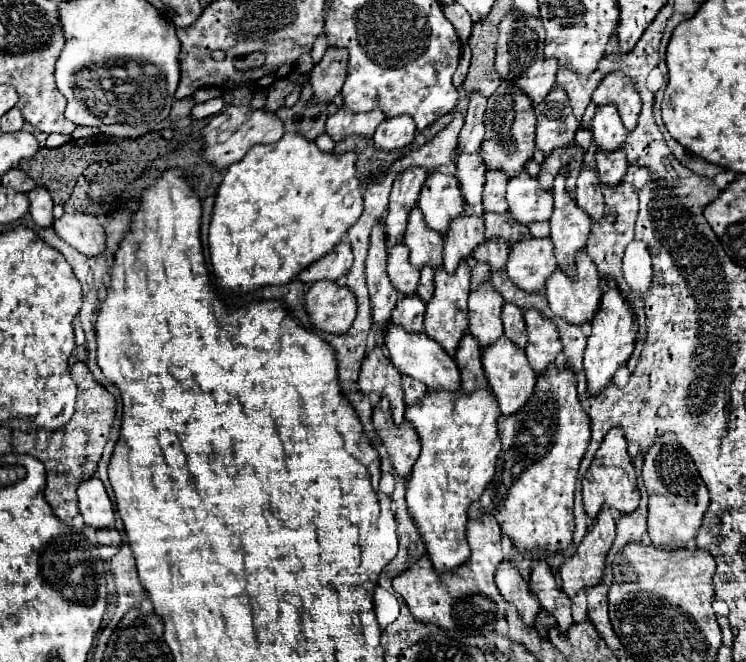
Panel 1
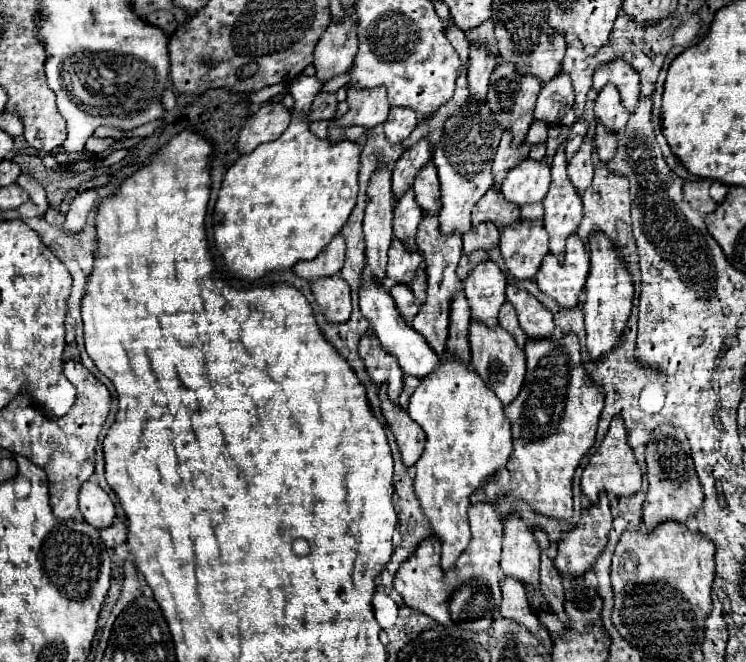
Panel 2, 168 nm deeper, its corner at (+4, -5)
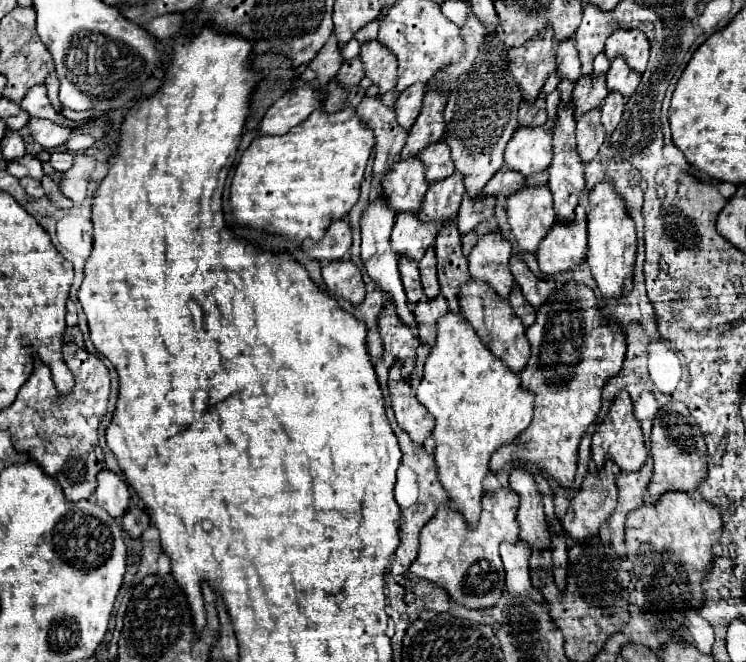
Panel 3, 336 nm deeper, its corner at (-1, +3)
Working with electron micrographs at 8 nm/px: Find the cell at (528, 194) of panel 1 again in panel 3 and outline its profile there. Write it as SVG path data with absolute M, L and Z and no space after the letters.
M519 127L505 149L505 163L523 177L541 173L551 163L551 131L545 127Z

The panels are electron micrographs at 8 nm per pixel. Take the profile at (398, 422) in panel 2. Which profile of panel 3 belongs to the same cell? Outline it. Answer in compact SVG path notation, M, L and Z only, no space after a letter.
M395 361L395 365L389 371L389 397L393 411L397 415L397 423L409 433L409 437L415 443L423 443L427 435L431 435L435 427L435 417L419 405L415 391L411 389L409 381L403 381L405 377L401 375L401 361Z

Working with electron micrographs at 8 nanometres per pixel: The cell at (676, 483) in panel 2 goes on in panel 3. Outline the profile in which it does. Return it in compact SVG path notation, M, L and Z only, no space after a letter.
M667 403L659 409L653 433L651 433L651 455L653 455L653 477L649 483L651 499L659 499L665 491L685 491L697 493L699 483L707 475L707 447L703 441L703 433L693 421L687 405L683 403Z

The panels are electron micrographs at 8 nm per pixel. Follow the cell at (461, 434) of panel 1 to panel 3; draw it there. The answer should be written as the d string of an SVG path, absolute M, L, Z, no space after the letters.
M447 311L445 317L437 321L437 341L425 361L425 375L417 387L417 399L435 417L433 437L437 441L435 461L441 485L449 491L453 505L465 515L469 525L477 525L481 513L483 479L489 473L491 455L505 443L511 443L533 417L533 393L521 387L521 377L513 373L499 357L491 355L487 345L479 339L471 323L459 315Z

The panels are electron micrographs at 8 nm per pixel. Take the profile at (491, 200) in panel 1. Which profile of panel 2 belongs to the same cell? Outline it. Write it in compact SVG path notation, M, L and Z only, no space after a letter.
M506 131L500 139L500 145L498 145L498 151L496 151L496 157L494 157L494 163L492 163L492 173L494 173L494 185L492 189L500 189L502 185L502 177L506 177L506 173L518 165L520 161L524 161L528 157L528 147L526 145L520 145L518 149L512 149L510 147L510 133Z

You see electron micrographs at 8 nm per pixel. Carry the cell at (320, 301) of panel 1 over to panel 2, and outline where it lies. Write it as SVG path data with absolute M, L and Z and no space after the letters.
M330 277L330 279L318 279L312 283L312 295L316 303L320 305L320 311L324 313L326 321L332 325L346 323L352 313L352 301L350 301L350 287L342 277Z

